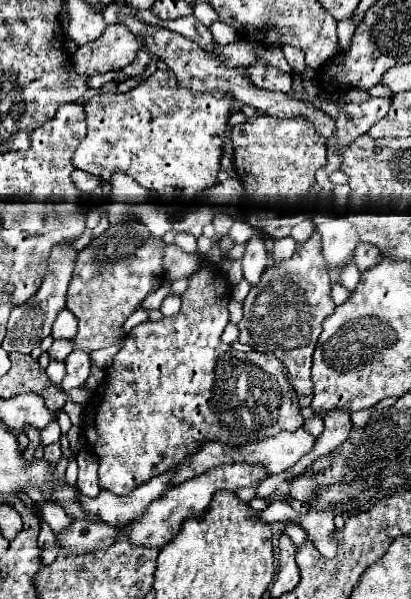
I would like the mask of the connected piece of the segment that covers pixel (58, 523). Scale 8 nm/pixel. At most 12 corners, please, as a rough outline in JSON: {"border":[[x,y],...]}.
{"border":[[44,502],[42,518],[54,530],[66,530],[72,518],[58,502]]}

